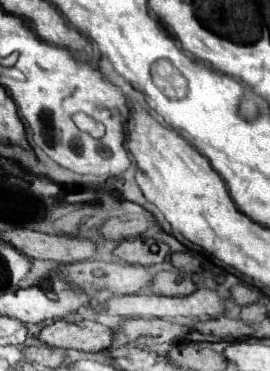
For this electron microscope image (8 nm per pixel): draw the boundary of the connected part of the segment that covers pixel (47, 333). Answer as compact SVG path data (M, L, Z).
M55 321L47 325L37 337L49 343L51 347L75 349L85 353L107 351L115 341L113 331L109 327L103 327L93 321L79 321L79 323Z

